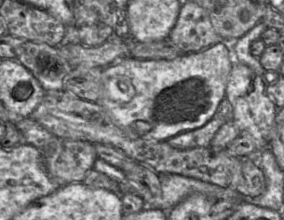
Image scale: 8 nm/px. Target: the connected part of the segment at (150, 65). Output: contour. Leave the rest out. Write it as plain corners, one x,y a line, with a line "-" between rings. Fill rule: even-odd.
216,43
199,52
187,53
172,60
165,59
138,59
128,57
103,68
101,77
101,97
99,103
107,110
109,115
130,137
146,140
167,141
168,139
186,131
204,126
217,113
219,104
226,97
226,86
229,74
235,59
231,57
228,48
223,43

